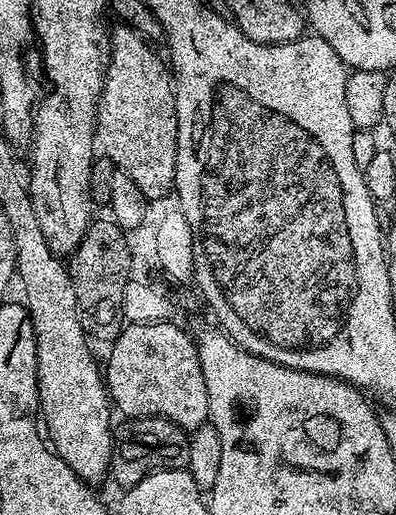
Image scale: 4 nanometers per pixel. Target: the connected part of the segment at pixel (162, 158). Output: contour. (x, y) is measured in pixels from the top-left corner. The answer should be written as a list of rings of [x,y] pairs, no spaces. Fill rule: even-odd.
[[[118,25],[115,31],[111,30],[108,35],[108,62],[106,65],[105,78],[102,81],[102,96],[98,99],[98,118],[96,120],[96,143],[100,148],[101,154],[107,159],[114,162],[115,168],[124,173],[128,173],[128,177],[132,177],[132,181],[136,181],[136,185],[140,189],[140,193],[144,193],[147,201],[154,199],[162,199],[168,196],[174,190],[174,182],[176,181],[176,149],[178,148],[178,122],[176,121],[176,101],[174,100],[174,84],[172,82],[172,72],[162,59],[153,51],[151,44],[146,40],[139,31],[133,27]]]

